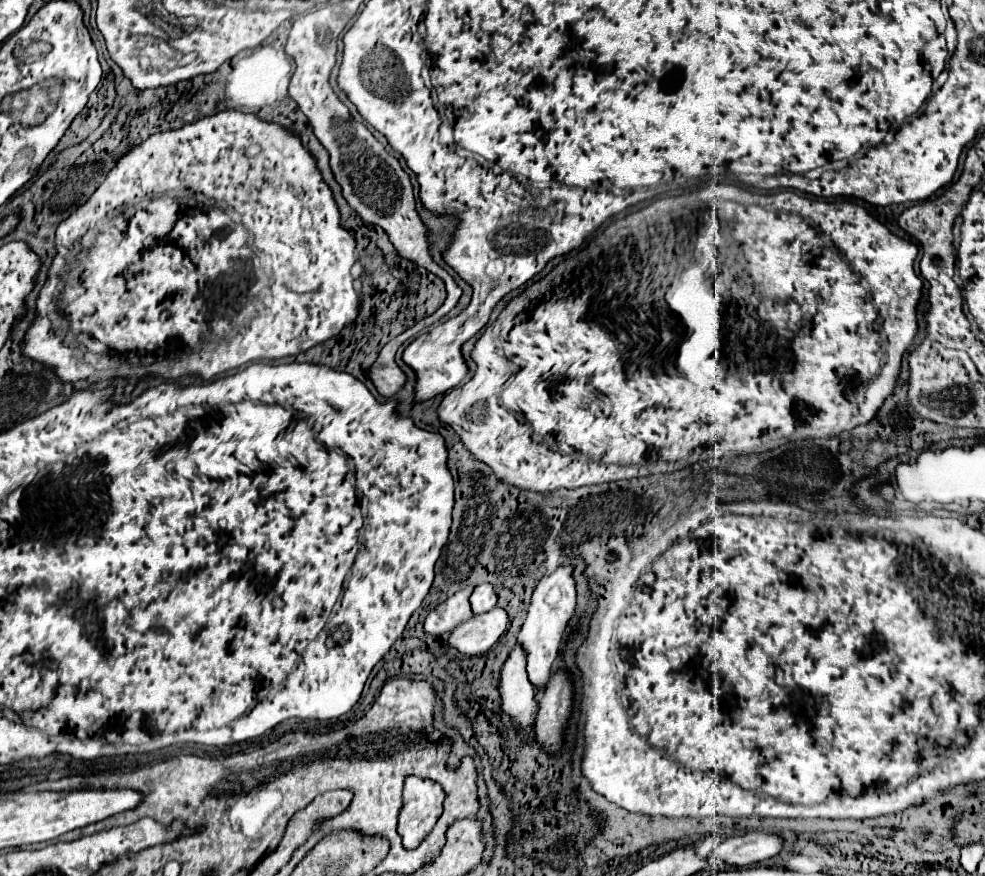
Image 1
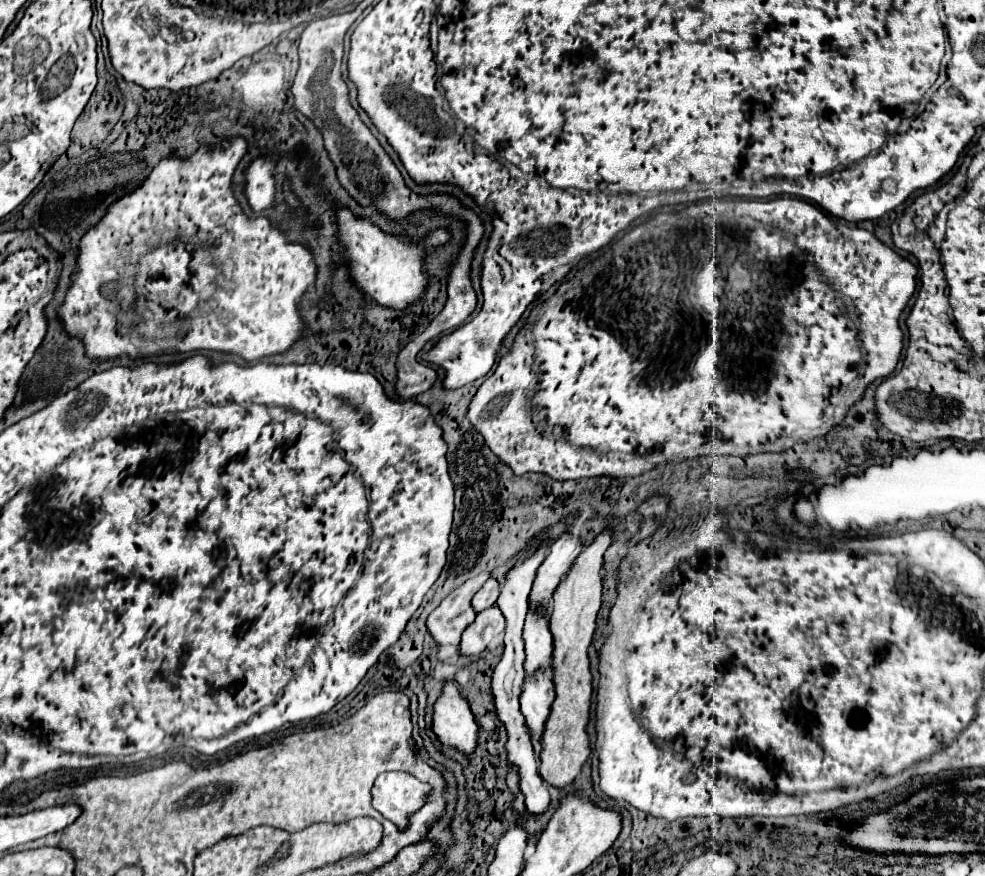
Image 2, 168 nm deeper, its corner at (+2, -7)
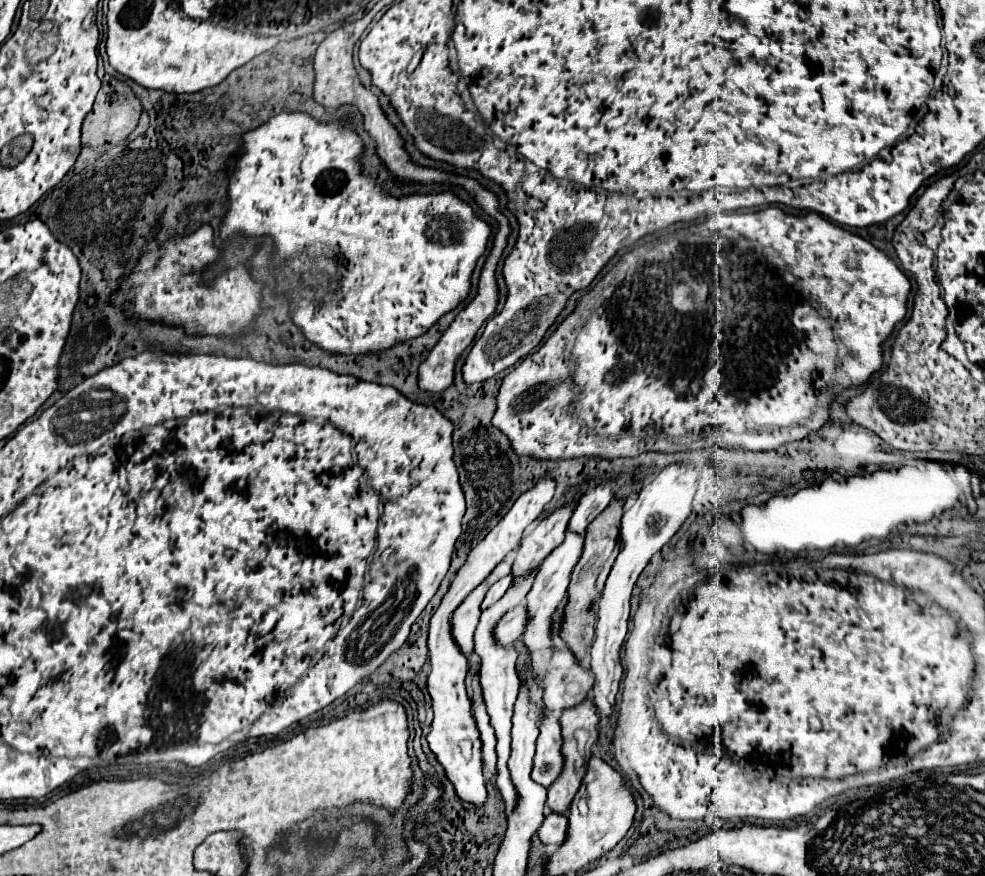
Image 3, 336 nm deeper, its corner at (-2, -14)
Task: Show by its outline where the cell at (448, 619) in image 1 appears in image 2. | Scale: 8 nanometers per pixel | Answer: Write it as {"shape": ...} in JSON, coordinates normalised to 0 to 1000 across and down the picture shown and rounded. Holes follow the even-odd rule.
{"shape":[[[487,654],[479,661],[475,661],[471,668],[461,672],[445,691],[443,697],[437,700],[432,716],[447,736],[453,736],[453,734],[465,736],[467,734],[469,720],[483,707],[483,697],[479,695],[477,686],[479,686],[481,677],[491,668],[493,661],[495,661],[493,654]]]}

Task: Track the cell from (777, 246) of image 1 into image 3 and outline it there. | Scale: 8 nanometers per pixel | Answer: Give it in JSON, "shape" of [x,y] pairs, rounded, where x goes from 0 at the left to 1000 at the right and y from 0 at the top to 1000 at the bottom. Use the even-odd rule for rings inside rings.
{"shape":[[[778,235],[773,237],[772,242],[761,242],[761,244],[727,244],[727,247],[702,253],[699,257],[687,253],[678,261],[678,265],[668,271],[668,274],[664,274],[662,279],[660,276],[656,281],[648,281],[636,292],[631,292],[629,299],[597,336],[591,338],[587,347],[590,349],[587,349],[586,354],[594,354],[597,347],[595,372],[588,357],[586,358],[583,354],[582,358],[579,358],[548,395],[544,404],[534,406],[510,434],[510,441],[506,447],[506,468],[504,468],[504,475],[499,477],[499,484],[504,484],[504,489],[508,489],[516,498],[524,518],[538,518],[548,525],[556,525],[556,523],[569,525],[569,523],[585,523],[595,518],[609,521],[609,523],[613,521],[643,523],[652,516],[686,517],[723,509],[739,511],[739,514],[743,511],[786,514],[799,506],[812,503],[837,485],[837,482],[841,479],[841,463],[845,459],[845,450],[841,447],[843,436],[853,436],[857,443],[871,441],[879,436],[887,425],[893,422],[895,390],[906,381],[908,372],[920,358],[924,320],[895,285],[887,283],[881,274],[837,251],[835,247],[828,247],[826,242],[818,247],[804,247],[794,242],[790,235]],[[688,258],[696,263],[684,265],[683,260]],[[629,393],[631,393],[631,402],[629,402]],[[727,397],[729,397],[729,418],[727,418]],[[745,397],[753,406],[751,404],[749,409],[741,406],[741,400]],[[711,418],[713,418],[713,429],[711,429]],[[711,432],[713,432],[713,441],[711,441]],[[835,441],[839,443],[837,445],[839,459],[835,459]],[[589,445],[591,450],[587,450]],[[579,466],[583,466],[585,473],[581,473]],[[796,489],[806,489],[806,491],[796,491]],[[776,491],[778,493],[796,491],[798,498],[774,498]]]}

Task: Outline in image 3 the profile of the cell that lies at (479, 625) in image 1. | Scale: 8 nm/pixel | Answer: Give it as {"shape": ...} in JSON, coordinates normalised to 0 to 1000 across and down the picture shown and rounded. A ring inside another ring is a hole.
{"shape":[[[534,692],[522,694],[520,699],[512,701],[512,708],[508,708],[508,712],[504,715],[504,731],[508,731],[508,735],[524,733],[526,728],[530,728],[534,719],[534,710],[536,710]]]}

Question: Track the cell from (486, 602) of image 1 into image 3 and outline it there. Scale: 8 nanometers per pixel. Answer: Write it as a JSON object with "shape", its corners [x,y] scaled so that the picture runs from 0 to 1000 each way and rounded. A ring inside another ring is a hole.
{"shape":[[[518,655],[512,658],[512,660],[508,660],[508,662],[495,674],[495,678],[493,678],[491,687],[489,687],[489,694],[495,694],[495,692],[504,689],[504,687],[512,680],[512,676],[516,674],[516,667],[518,667],[518,664],[520,664],[520,658],[518,658]]]}

